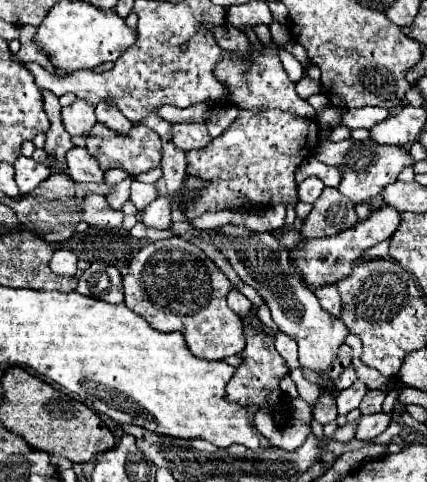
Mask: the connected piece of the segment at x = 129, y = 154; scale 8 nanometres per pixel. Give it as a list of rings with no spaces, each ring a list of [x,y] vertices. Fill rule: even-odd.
[[[96,123],[92,127],[88,139],[86,139],[86,149],[88,149],[88,153],[92,157],[96,157],[100,161],[100,167],[104,171],[118,167],[118,169],[124,169],[124,171],[128,171],[132,175],[138,175],[138,173],[144,173],[144,171],[150,171],[150,169],[158,167],[160,165],[160,155],[162,155],[160,137],[152,129],[148,129],[144,125],[134,125],[130,129],[130,133],[118,135],[116,131],[106,129],[106,125]]]

